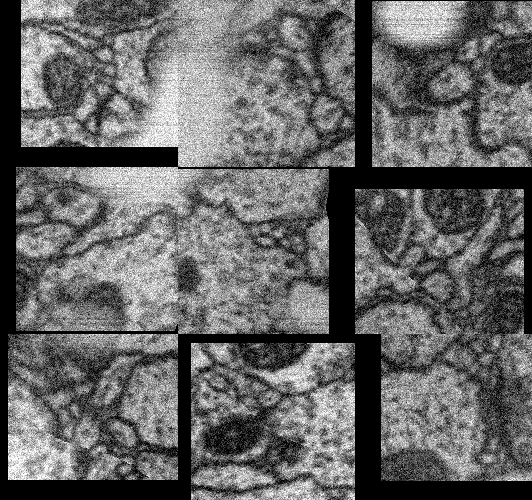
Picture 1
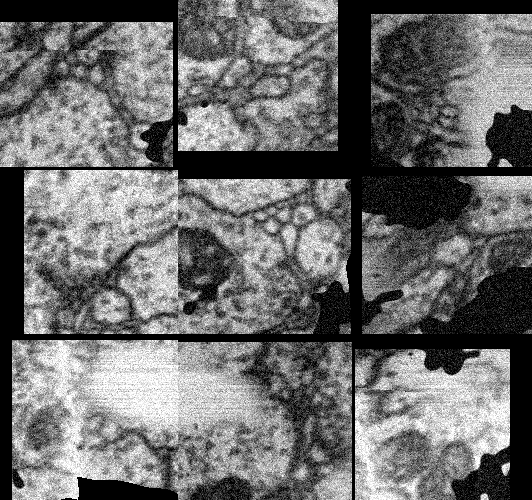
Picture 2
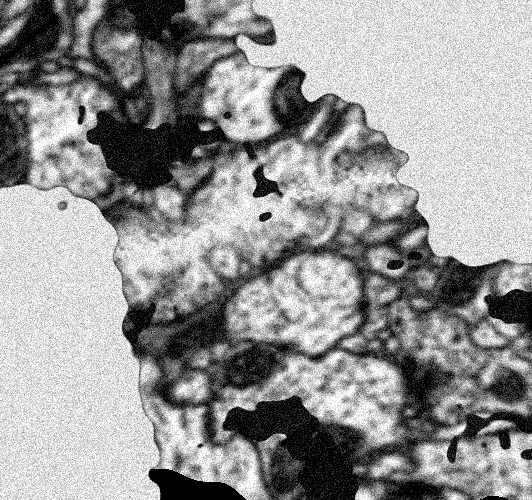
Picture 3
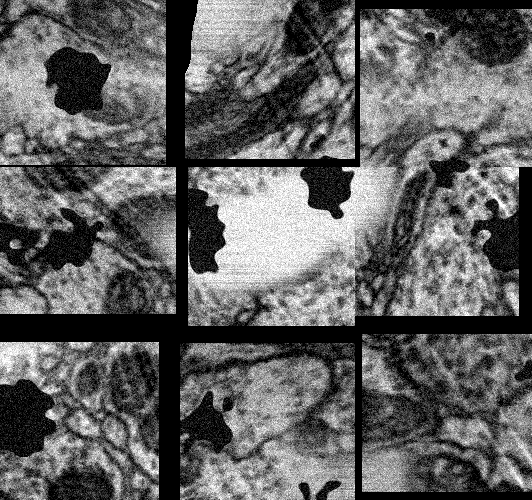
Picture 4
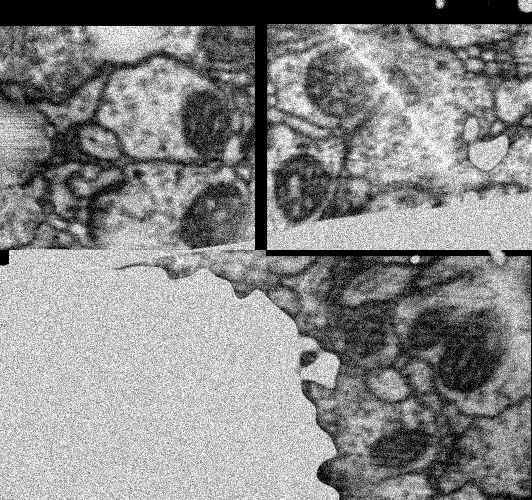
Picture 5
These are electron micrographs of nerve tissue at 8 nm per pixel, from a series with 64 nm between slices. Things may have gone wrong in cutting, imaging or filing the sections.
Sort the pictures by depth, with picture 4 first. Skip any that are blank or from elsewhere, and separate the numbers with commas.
4, 2, 5, 1, 3

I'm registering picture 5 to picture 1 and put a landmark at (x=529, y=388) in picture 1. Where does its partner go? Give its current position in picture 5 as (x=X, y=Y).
(x=344, y=428)

